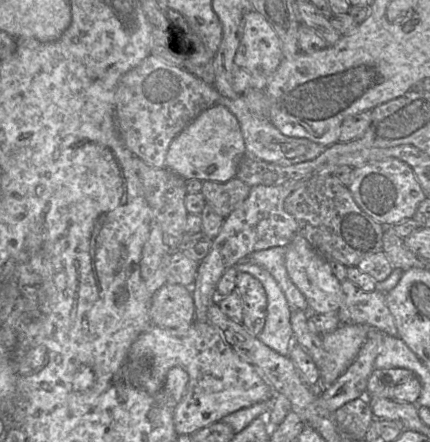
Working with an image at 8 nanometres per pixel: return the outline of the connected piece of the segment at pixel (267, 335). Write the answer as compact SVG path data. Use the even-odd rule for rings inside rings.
M242 259L235 266L236 271L245 272L259 280L267 295L265 325L257 336L269 348L288 356L294 346L294 332L291 324L293 309L272 275L261 266Z

